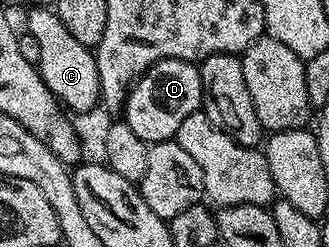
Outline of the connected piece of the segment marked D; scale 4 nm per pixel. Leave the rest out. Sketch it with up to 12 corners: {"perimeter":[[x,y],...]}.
{"perimeter":[[166,58],[138,78],[122,117],[172,141],[199,112],[198,65]]}

